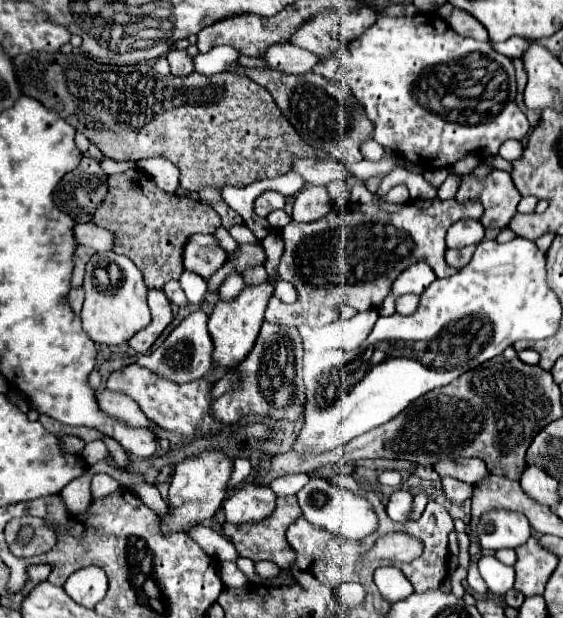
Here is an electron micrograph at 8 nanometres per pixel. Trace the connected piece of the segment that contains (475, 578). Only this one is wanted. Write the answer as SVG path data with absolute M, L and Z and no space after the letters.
M470 560L470 568L468 568L468 578L466 578L466 582L468 582L468 586L474 590L474 592L484 592L484 590L488 590L486 588L486 582L480 578L480 574L478 574L478 568L476 568L476 562L474 560Z

